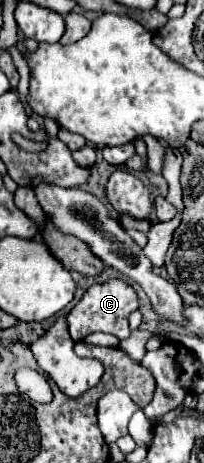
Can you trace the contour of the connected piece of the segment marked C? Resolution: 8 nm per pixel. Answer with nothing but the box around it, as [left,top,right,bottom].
[67,279,139,341]

